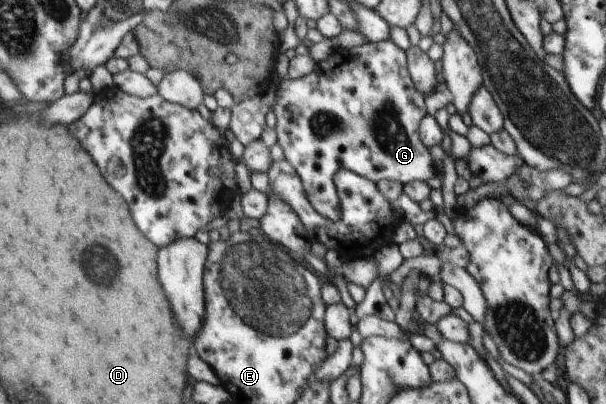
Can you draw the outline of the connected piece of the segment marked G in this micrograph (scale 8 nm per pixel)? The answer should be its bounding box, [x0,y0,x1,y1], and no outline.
[275,40,438,221]

